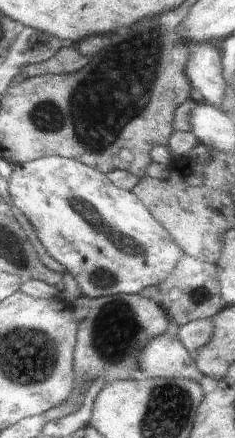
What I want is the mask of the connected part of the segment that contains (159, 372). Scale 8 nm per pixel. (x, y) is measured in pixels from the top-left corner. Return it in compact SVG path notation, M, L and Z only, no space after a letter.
M158 335L158 339L150 339L145 343L138 357L138 379L144 377L184 377L200 381L200 371L196 369L194 359L188 355L184 345L174 335Z

